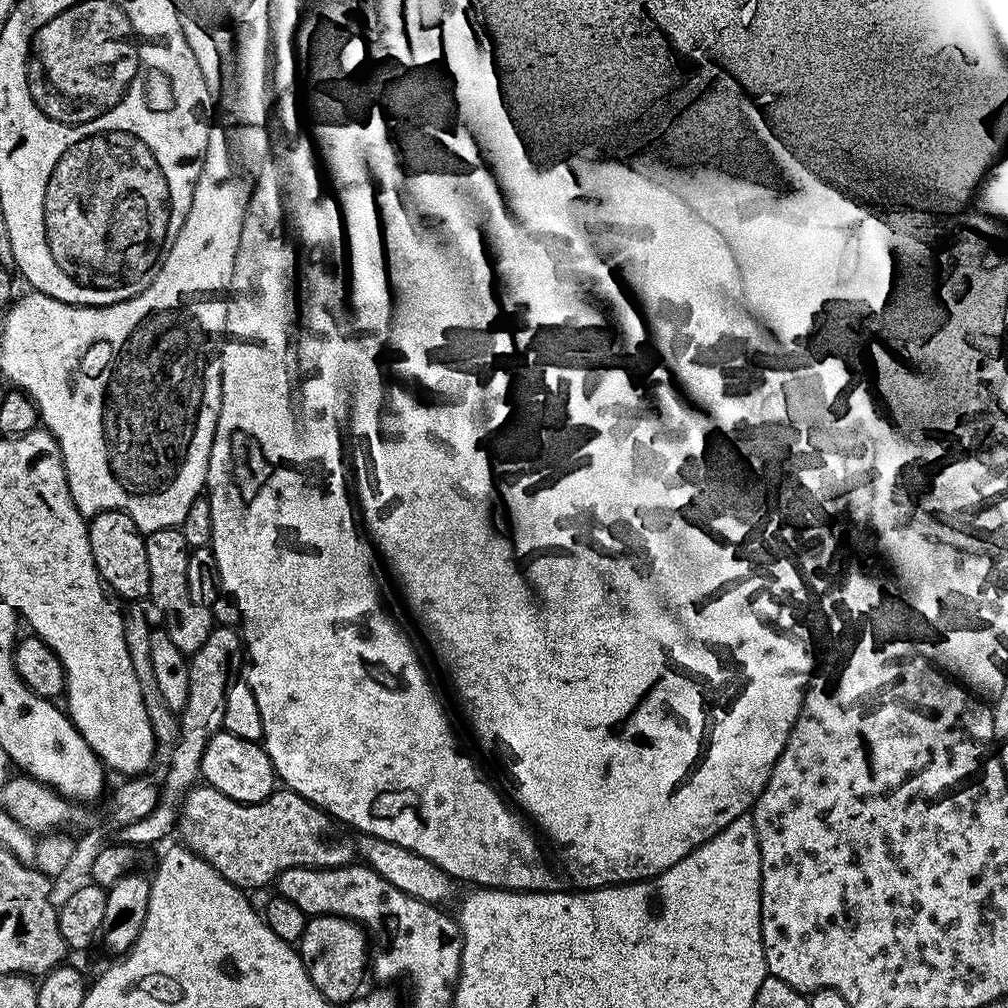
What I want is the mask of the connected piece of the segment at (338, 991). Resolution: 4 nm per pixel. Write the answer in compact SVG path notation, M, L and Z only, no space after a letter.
M341 916L311 917L306 930L302 930L298 951L310 982L314 982L329 1005L347 1005L365 987L364 975L367 977L370 972L370 937L356 921Z

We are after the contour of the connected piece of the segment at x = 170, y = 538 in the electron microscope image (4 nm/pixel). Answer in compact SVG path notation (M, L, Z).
M179 528L154 530L145 535L146 554L150 566L150 590L148 596L161 611L160 622L167 643L177 654L190 658L208 641L210 629L204 621L205 613L190 598L190 586L186 586L186 566L190 551L186 538Z

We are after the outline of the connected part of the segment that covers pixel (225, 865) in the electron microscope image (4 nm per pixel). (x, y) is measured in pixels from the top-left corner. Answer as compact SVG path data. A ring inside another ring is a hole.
M194 786L184 798L178 819L178 836L184 839L181 841L187 848L241 890L271 885L286 869L339 868L353 863L357 855L355 839L342 831L341 825L328 813L285 788L276 789L261 803L246 804L222 794L217 788Z

